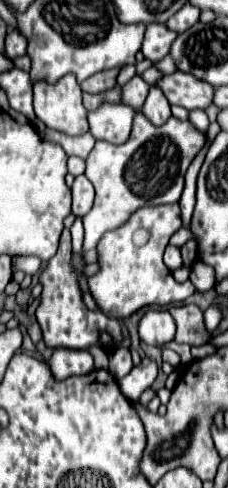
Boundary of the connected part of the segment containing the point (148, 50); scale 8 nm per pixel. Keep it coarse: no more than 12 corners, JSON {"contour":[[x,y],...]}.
{"contour":[[159,23],[147,25],[141,47],[151,63],[169,53],[177,33]]}

